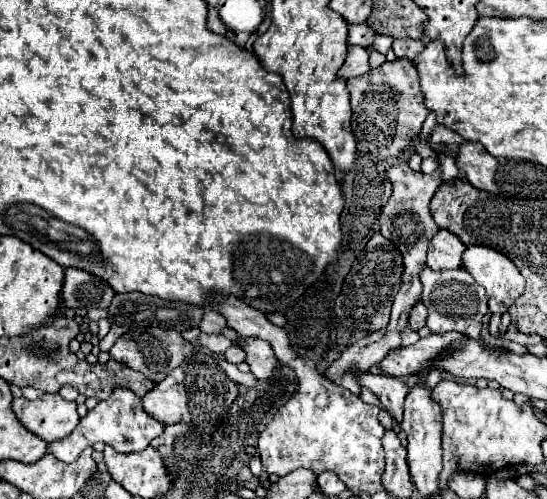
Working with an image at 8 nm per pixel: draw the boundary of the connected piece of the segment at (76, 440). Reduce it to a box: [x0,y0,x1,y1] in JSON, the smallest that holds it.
[50,388,164,462]

